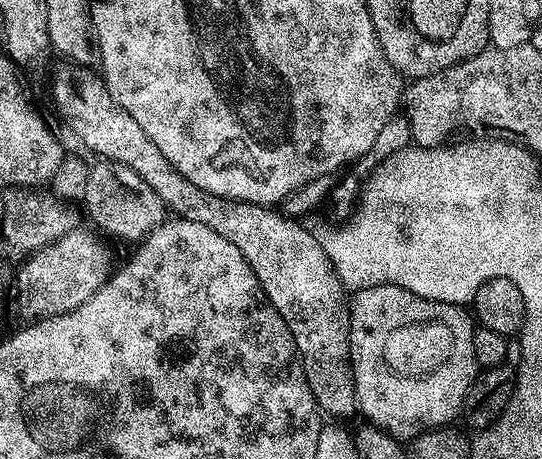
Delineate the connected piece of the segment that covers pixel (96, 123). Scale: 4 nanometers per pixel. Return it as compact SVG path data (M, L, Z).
M66 60L60 63L51 74L51 98L64 124L79 137L80 144L99 154L95 156L100 159L133 168L133 172L161 196L164 207L174 217L205 224L205 228L213 228L217 236L225 236L229 244L236 245L237 252L241 252L249 268L253 268L273 308L277 308L285 324L289 324L305 380L309 380L309 392L313 392L320 411L327 416L332 414L335 420L356 417L359 401L351 367L349 291L319 246L318 237L310 234L302 221L288 218L278 209L213 196L213 192L205 192L205 188L197 188L197 184L185 180L185 176L161 156L157 144L141 132L141 124L109 96L109 88L94 69Z

